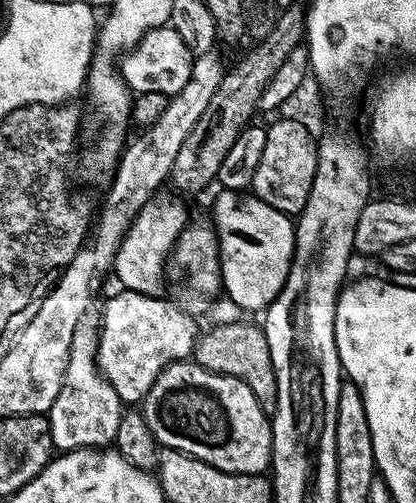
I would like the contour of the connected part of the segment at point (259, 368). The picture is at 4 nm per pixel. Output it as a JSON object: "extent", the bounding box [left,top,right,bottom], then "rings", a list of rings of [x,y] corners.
{"extent":[192,318,278,414],"rings":[[[243,318],[231,324],[215,324],[208,327],[206,333],[199,335],[194,341],[192,353],[193,363],[199,364],[212,374],[220,374],[228,378],[236,378],[252,390],[258,400],[258,405],[267,414],[273,414],[278,401],[276,386],[276,370],[272,366],[272,350],[268,350],[268,338],[265,327],[249,324],[249,319]]]}

